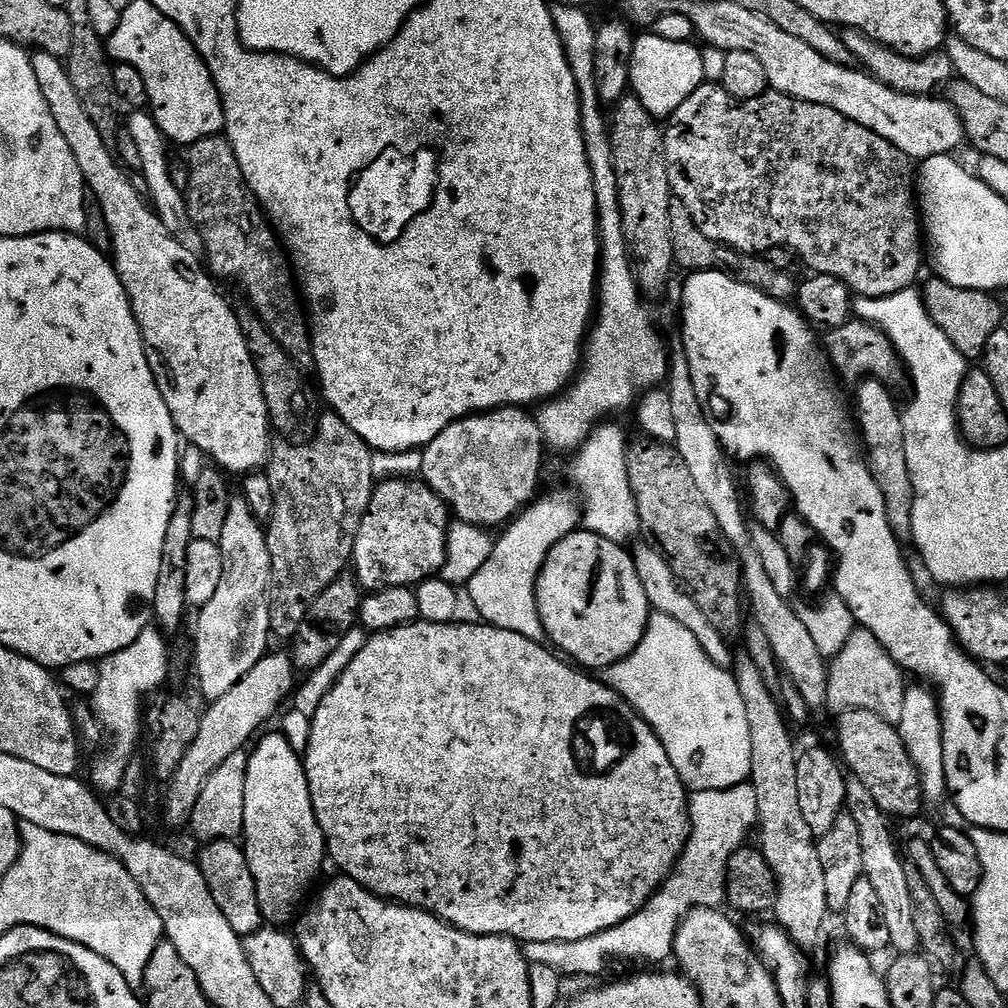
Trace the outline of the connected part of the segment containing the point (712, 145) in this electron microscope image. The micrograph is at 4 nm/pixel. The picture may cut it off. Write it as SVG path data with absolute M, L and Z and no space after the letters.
M705 82L700 85L698 90L694 90L694 94L690 94L690 98L686 98L686 102L682 102L682 106L678 106L678 110L670 117L670 123L667 125L664 134L664 153L668 159L668 177L670 178L670 186L672 187L672 195L679 203L686 206L686 210L690 210L690 218L694 218L694 222L698 226L698 230L702 230L702 234L706 234L706 238L710 238L714 244L733 249L741 254L767 254L771 248L790 248L805 265L812 267L813 273L822 276L833 276L842 282L846 282L846 286L857 297L865 296L873 300L874 298L882 298L890 294L898 294L902 290L913 287L917 282L916 275L920 272L920 236L922 240L922 217L918 211L918 192L914 187L914 161L911 156L902 154L902 150L898 150L898 146L894 146L890 142L886 142L886 138L882 138L878 134L874 134L870 130L866 130L866 126L862 126L858 122L854 122L850 118L846 118L842 114L838 114L838 110L834 110L830 106L818 106L814 102L802 102L793 96L787 96L781 92L767 91L758 100L745 100L743 102L735 100L735 98L724 89L723 83Z

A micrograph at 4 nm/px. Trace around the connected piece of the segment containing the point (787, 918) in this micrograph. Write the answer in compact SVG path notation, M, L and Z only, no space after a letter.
M740 654L734 660L734 675L738 682L738 690L742 694L742 702L746 702L746 716L750 718L750 736L752 738L752 775L750 782L758 794L758 812L760 823L759 851L763 852L766 862L774 870L778 882L778 898L774 909L775 923L785 928L792 941L809 957L815 958L824 952L824 923L830 919L828 899L826 898L826 870L822 870L820 845L813 836L806 817L802 815L802 805L798 803L798 751L792 741L793 729L786 719L785 709L781 701L766 688L762 674L747 654Z

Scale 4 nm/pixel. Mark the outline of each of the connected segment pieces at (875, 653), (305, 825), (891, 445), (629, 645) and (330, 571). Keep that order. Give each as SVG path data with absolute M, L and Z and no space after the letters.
M857 627L852 633L852 638L840 654L830 660L828 667L828 700L827 707L832 707L836 714L853 712L854 710L870 710L870 714L878 714L891 724L900 725L902 722L902 704L906 702L906 684L900 681L902 669L899 664L890 658L888 651L865 628Z
M276 732L263 736L248 758L242 847L257 884L263 919L272 926L288 926L301 911L300 903L324 860L326 864L326 845L314 814L301 753L296 753L291 742Z
M871 378L859 385L860 394L854 403L854 412L858 417L858 431L866 449L866 459L882 490L890 526L902 542L908 542L912 536L912 519L914 519L914 490L910 482L910 466L906 466L906 442L904 441L904 417L901 405L896 405L887 383Z
M587 530L574 531L562 538L558 546L554 546L540 571L540 580L536 584L536 601L544 634L551 647L584 670L612 668L620 660L627 659L639 647L650 621L646 589L632 561L632 552L623 544L615 544Z
M327 415L319 417L318 431L311 440L277 443L270 453L270 463L266 468L274 492L274 512L267 529L274 585L272 636L281 636L288 641L304 627L316 599L345 575L374 491L373 449L358 434L354 434L350 426L346 426L342 417Z

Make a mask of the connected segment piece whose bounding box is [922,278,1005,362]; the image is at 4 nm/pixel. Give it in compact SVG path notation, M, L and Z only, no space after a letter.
M932 278L932 281L922 288L922 295L930 318L934 318L936 325L950 338L950 342L954 342L954 346L969 362L979 361L983 357L990 336L1005 323L1004 308L991 292L966 290L945 280Z

